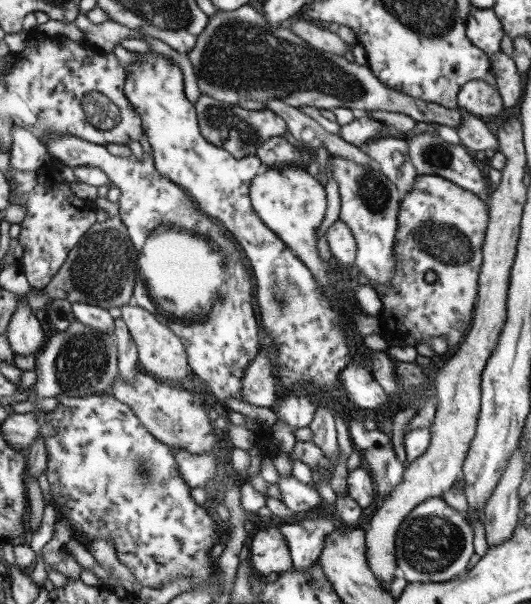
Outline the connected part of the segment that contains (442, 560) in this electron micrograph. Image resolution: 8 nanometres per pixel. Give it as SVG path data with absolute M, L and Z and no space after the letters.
M432 497L416 506L400 524L395 542L397 567L402 569L408 582L436 583L454 579L466 571L466 565L475 553L472 526L464 514L448 506L442 497Z

